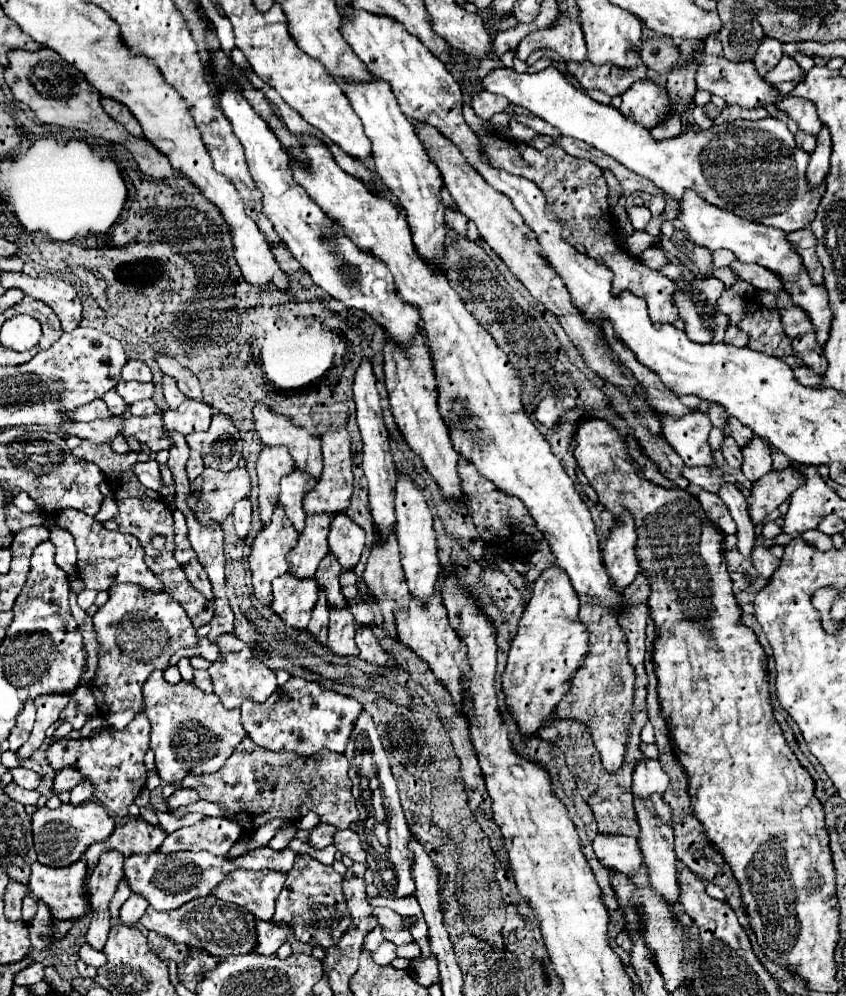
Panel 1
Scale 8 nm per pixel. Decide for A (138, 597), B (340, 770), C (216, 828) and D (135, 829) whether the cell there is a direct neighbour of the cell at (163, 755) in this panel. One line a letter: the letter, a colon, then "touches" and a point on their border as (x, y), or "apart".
A: touches (142, 687)
B: touches (216, 770)
C: apart
D: apart

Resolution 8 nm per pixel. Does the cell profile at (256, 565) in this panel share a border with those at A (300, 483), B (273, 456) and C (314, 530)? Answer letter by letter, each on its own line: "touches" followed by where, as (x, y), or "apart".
A: touches (288, 518)
B: touches (272, 516)
C: touches (289, 552)

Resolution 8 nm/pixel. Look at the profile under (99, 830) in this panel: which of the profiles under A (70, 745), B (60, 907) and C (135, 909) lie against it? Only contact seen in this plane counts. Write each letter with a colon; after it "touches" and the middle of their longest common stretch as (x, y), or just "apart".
A: touches (105, 807)
B: touches (58, 866)
C: apart

